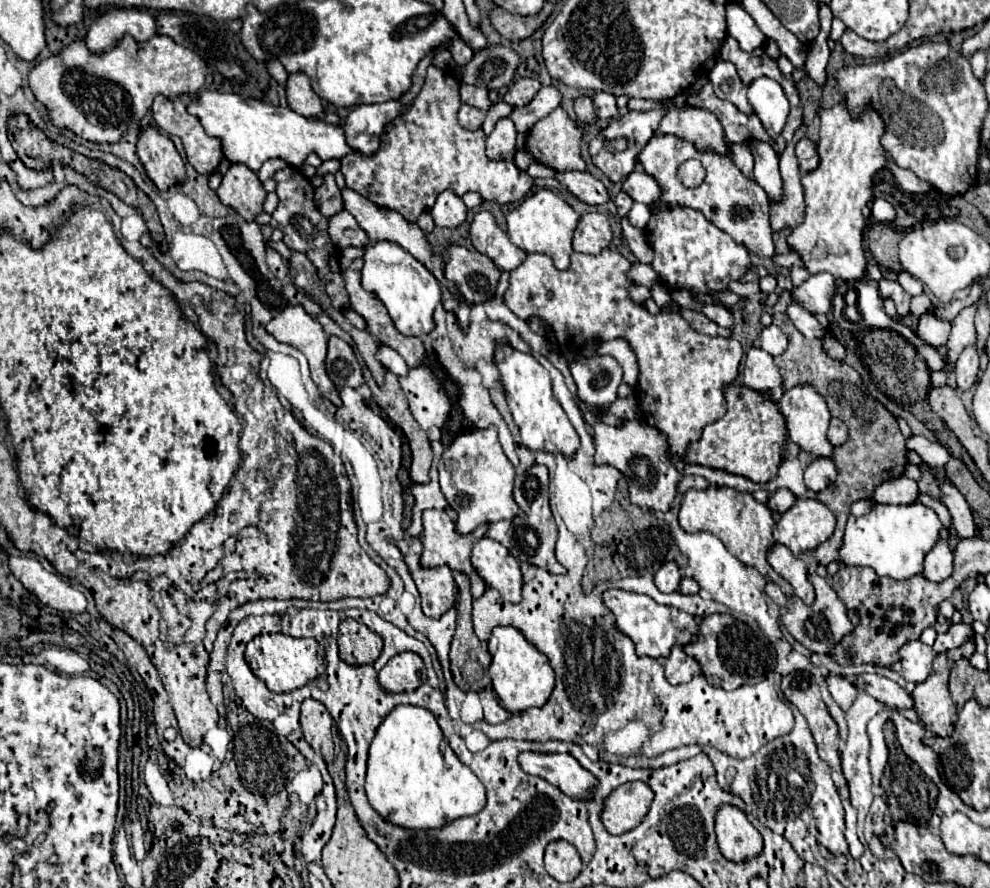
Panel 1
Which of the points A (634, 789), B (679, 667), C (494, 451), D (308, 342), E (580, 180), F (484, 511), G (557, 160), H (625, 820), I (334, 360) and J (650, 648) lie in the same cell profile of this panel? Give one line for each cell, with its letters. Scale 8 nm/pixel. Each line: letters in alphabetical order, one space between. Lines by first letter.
A H
B
C F
D
E
G
I
J

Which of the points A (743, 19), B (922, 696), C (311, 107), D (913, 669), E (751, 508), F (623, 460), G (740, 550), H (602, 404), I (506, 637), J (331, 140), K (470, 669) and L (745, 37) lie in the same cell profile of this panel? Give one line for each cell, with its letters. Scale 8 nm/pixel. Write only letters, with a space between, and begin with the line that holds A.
A L
B
C
D
E G
F
H
I
J
K

